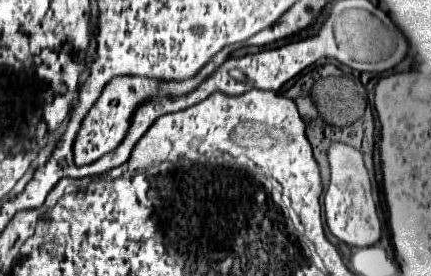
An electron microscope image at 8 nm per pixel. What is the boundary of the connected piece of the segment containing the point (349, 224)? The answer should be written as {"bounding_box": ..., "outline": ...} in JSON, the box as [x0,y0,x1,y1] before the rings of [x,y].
{"bounding_box":[325,142,381,246],"outline":[[[331,142],[327,150],[327,160],[331,168],[331,178],[325,190],[325,220],[333,236],[349,246],[371,246],[381,238],[381,220],[377,216],[377,206],[371,198],[369,174],[363,164],[359,150],[345,142]]]}

